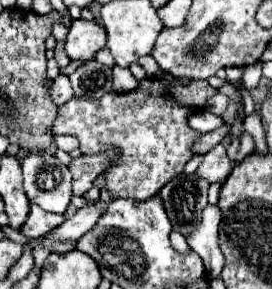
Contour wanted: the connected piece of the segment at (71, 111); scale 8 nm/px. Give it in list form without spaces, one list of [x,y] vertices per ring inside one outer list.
[[[144,79],[140,81],[138,89],[132,93],[108,93],[102,99],[80,99],[80,97],[72,97],[66,105],[62,105],[58,109],[58,117],[52,123],[52,137],[56,135],[74,135],[80,139],[80,151],[84,155],[96,155],[96,153],[104,153],[108,145],[118,145],[122,149],[122,157],[120,163],[114,167],[110,167],[110,171],[106,173],[108,179],[108,191],[102,191],[100,199],[96,201],[96,205],[92,207],[84,207],[80,211],[76,211],[76,215],[72,219],[66,219],[60,227],[52,229],[40,243],[50,247],[56,241],[68,241],[68,239],[80,239],[86,231],[90,231],[98,217],[106,211],[108,203],[118,199],[118,197],[130,197],[136,201],[144,201],[150,199],[152,195],[156,195],[172,177],[180,175],[180,171],[184,169],[184,165],[192,159],[192,143],[194,139],[200,135],[198,131],[190,129],[186,123],[186,117],[194,111],[204,107],[204,103],[216,95],[218,91],[214,87],[208,85],[208,81],[192,81],[190,85],[168,85],[166,81],[160,79]]]

